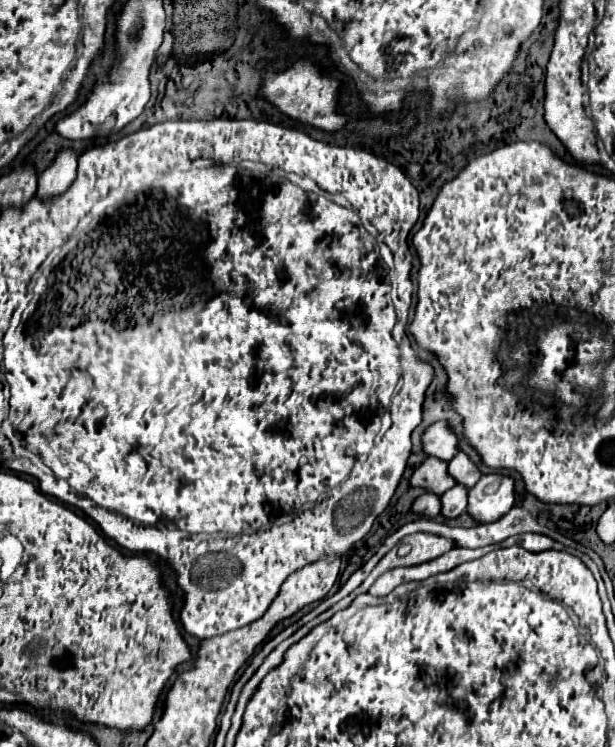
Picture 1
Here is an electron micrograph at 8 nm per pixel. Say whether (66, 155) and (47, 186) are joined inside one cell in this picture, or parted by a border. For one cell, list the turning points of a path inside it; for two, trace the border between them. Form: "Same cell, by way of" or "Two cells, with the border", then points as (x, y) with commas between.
Same cell, by way of (47, 183)

